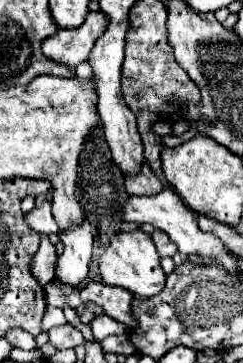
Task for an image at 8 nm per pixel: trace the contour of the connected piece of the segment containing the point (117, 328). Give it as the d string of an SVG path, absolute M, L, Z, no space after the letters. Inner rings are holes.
M103 315L103 317L97 317L95 321L91 321L91 331L93 331L95 341L103 341L107 335L127 333L127 325L115 321L115 319L107 317L107 315ZM123 327L125 327L125 329L123 329Z

